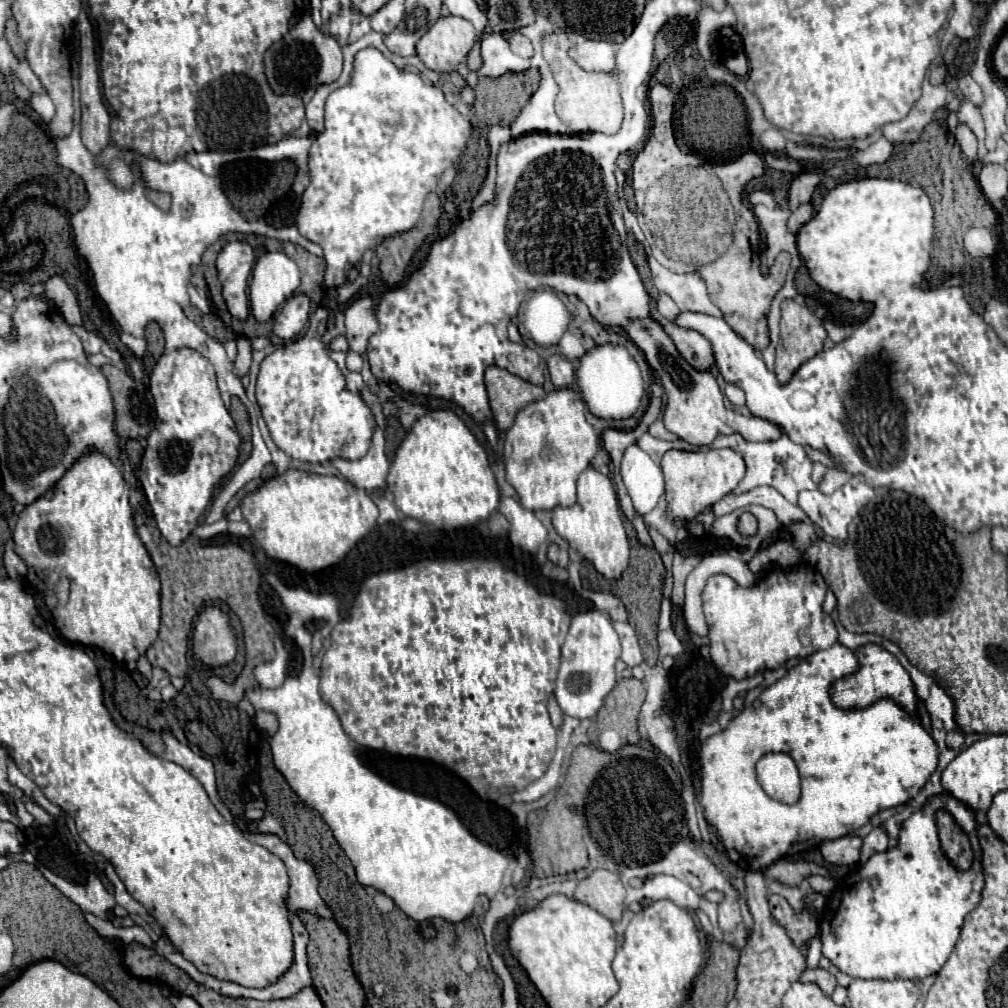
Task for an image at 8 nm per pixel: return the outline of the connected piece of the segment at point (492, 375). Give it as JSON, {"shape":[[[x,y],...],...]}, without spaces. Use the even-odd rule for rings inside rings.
{"shape":[[[498,366],[486,368],[484,382],[490,398],[492,420],[498,430],[508,430],[518,410],[538,398],[544,398],[544,390],[540,386],[534,386]]]}

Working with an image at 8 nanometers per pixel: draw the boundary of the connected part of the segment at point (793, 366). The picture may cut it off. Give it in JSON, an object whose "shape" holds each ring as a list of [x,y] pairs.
{"shape":[[[784,300],[782,302],[782,320],[780,320],[780,326],[782,326],[782,332],[780,332],[780,344],[782,344],[782,348],[776,348],[776,366],[774,366],[774,372],[776,372],[778,382],[786,384],[792,378],[792,374],[806,360],[810,360],[812,356],[816,356],[822,350],[822,344],[826,340],[826,330],[824,330],[824,322],[816,314],[812,314],[808,310],[808,306],[798,304],[794,300]]]}

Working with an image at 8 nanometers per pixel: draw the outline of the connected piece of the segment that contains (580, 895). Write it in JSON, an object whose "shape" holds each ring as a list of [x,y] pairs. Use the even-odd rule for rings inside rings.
{"shape":[[[594,870],[578,884],[574,898],[614,922],[622,916],[626,886],[618,874],[608,870]]]}

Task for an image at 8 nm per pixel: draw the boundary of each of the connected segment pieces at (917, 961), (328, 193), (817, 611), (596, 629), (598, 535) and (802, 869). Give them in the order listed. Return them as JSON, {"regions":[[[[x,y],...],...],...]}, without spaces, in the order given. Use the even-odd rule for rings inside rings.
{"regions":[[[[938,794],[932,796],[918,812],[914,812],[900,828],[898,844],[894,848],[888,848],[886,852],[876,852],[868,858],[864,866],[856,870],[856,880],[842,880],[836,890],[830,894],[828,904],[824,906],[818,922],[820,922],[820,938],[822,938],[822,954],[844,974],[852,978],[908,978],[908,980],[922,980],[930,974],[936,974],[948,960],[950,952],[954,950],[954,944],[960,936],[964,918],[978,906],[978,900],[982,900],[982,888],[984,888],[984,872],[982,872],[982,850],[976,836],[976,816],[974,812],[956,800],[950,794]],[[936,810],[948,810],[954,820],[960,824],[960,828],[968,834],[972,850],[974,850],[974,862],[970,870],[958,870],[940,848],[938,830],[934,822]]],[[[366,48],[366,50],[362,50],[362,52],[358,52],[358,56],[356,56],[356,62],[354,62],[354,74],[352,74],[352,82],[350,82],[350,84],[348,84],[348,86],[344,86],[344,88],[338,88],[338,90],[334,90],[334,92],[332,92],[332,94],[330,94],[330,96],[328,96],[328,100],[326,100],[326,130],[324,130],[324,132],[322,132],[322,134],[318,134],[318,136],[316,136],[316,142],[314,142],[314,144],[312,144],[312,148],[310,148],[310,160],[308,160],[308,164],[310,164],[310,180],[312,180],[312,182],[310,182],[310,186],[308,186],[308,188],[306,188],[306,192],[304,192],[304,196],[302,196],[302,204],[300,204],[300,210],[298,210],[298,216],[296,216],[296,226],[298,226],[298,230],[300,230],[300,232],[302,232],[302,236],[304,236],[304,238],[308,238],[308,240],[312,240],[312,242],[316,242],[316,244],[320,244],[320,246],[322,246],[322,250],[324,250],[324,260],[326,260],[326,274],[324,274],[324,286],[326,286],[326,288],[338,288],[338,286],[342,286],[342,284],[344,284],[344,282],[346,282],[346,280],[348,280],[348,272],[350,272],[350,268],[352,268],[352,266],[356,266],[356,264],[358,264],[358,262],[360,262],[360,258],[362,258],[362,252],[366,252],[366,250],[370,250],[370,248],[376,248],[376,246],[378,246],[378,244],[380,244],[380,242],[382,242],[382,240],[384,240],[384,238],[388,238],[388,236],[394,236],[394,234],[398,234],[398,232],[406,232],[406,230],[410,230],[410,228],[414,228],[414,224],[416,224],[416,220],[418,220],[418,216],[420,216],[420,212],[422,212],[422,202],[424,202],[424,198],[426,198],[426,194],[428,194],[428,192],[434,192],[434,190],[436,190],[436,184],[438,184],[438,180],[440,180],[440,176],[442,176],[442,172],[444,172],[444,168],[446,168],[446,166],[450,166],[450,164],[452,164],[452,166],[454,166],[454,164],[456,164],[456,162],[458,162],[458,158],[460,158],[460,154],[462,154],[462,148],[464,148],[464,146],[466,146],[466,140],[468,140],[468,136],[470,136],[470,130],[472,130],[472,126],[470,126],[470,122],[468,122],[468,120],[466,120],[466,118],[464,118],[464,116],[462,116],[462,114],[460,114],[460,112],[458,112],[458,110],[456,110],[456,108],[454,108],[454,106],[450,106],[450,104],[448,104],[448,102],[446,102],[446,98],[444,98],[444,94],[442,94],[442,90],[440,90],[440,88],[436,88],[436,86],[435,86],[435,85],[434,85],[434,84],[433,84],[433,83],[432,83],[432,82],[430,82],[430,81],[431,81],[431,80],[430,80],[430,77],[428,77],[428,76],[429,76],[429,75],[428,75],[428,74],[430,74],[430,73],[432,73],[432,72],[433,72],[433,71],[432,71],[432,70],[429,70],[429,69],[427,69],[427,68],[426,68],[426,67],[425,67],[425,66],[424,66],[424,64],[423,64],[423,63],[422,63],[422,62],[421,62],[421,61],[420,61],[420,59],[419,59],[419,58],[418,58],[418,57],[417,57],[417,55],[413,55],[413,56],[410,56],[410,57],[405,57],[405,58],[412,58],[412,60],[414,60],[414,62],[412,62],[412,64],[408,64],[408,65],[407,65],[407,66],[406,66],[406,67],[405,67],[405,68],[404,68],[404,69],[402,69],[402,70],[398,70],[398,68],[396,68],[396,66],[394,66],[394,64],[392,64],[392,62],[390,62],[390,60],[388,60],[388,58],[384,58],[384,56],[382,56],[382,54],[380,54],[380,52],[378,52],[378,50],[374,50],[374,48]]],[[[800,562],[790,568],[766,568],[752,588],[738,586],[730,576],[712,576],[704,588],[704,616],[710,628],[712,662],[736,680],[774,670],[790,658],[804,658],[830,648],[836,638],[832,618],[822,612],[828,586],[814,566]]],[[[590,610],[590,612],[576,614],[572,618],[568,636],[562,644],[562,664],[554,688],[554,696],[564,714],[578,720],[594,718],[598,714],[604,698],[612,692],[616,684],[614,664],[620,658],[620,652],[622,652],[620,638],[606,612]]],[[[588,466],[578,478],[578,502],[570,508],[562,508],[562,506],[554,508],[552,524],[556,532],[564,540],[568,540],[576,552],[580,552],[586,560],[590,560],[594,568],[606,578],[620,578],[620,574],[626,570],[630,546],[628,546],[628,536],[624,532],[616,490],[610,478],[600,474],[592,466]]],[[[778,860],[770,868],[764,870],[764,876],[768,880],[778,880],[780,884],[802,884],[802,880],[810,876],[830,876],[824,866],[818,866],[814,862],[788,862]]]]}

